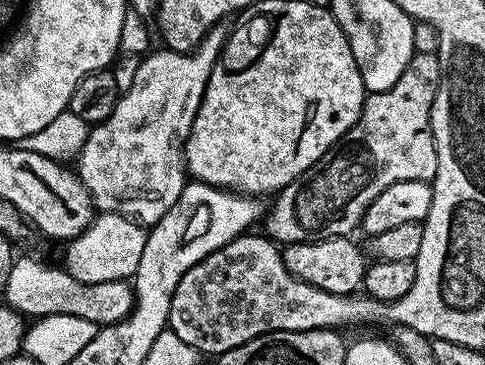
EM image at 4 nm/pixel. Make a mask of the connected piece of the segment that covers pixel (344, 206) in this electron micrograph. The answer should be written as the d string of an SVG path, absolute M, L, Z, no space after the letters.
M416 53L410 59L402 79L390 87L390 91L368 93L360 118L351 125L326 152L298 179L294 179L279 193L275 194L272 210L267 210L263 218L263 232L281 246L290 243L321 241L335 237L349 236L352 228L359 226L364 219L366 207L394 183L403 181L426 181L431 183L438 171L438 151L432 134L432 108L436 92L440 86L440 59L436 53Z

